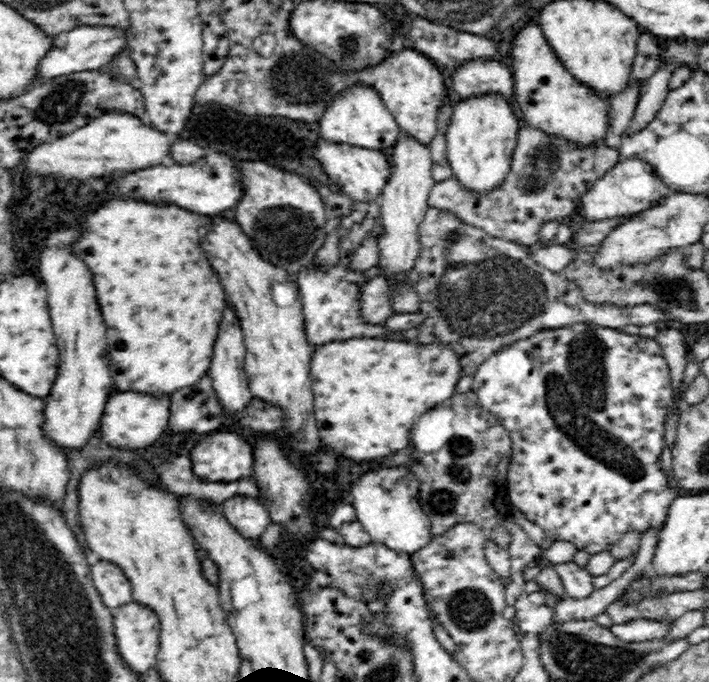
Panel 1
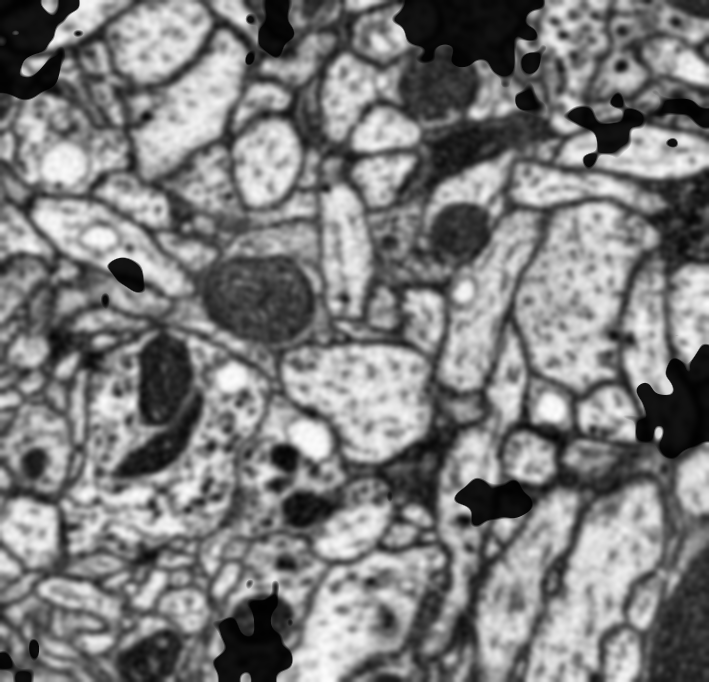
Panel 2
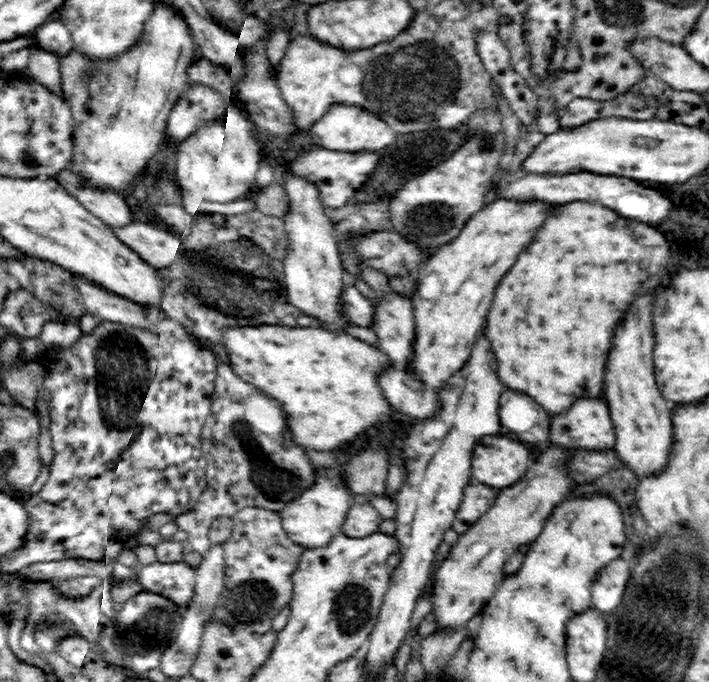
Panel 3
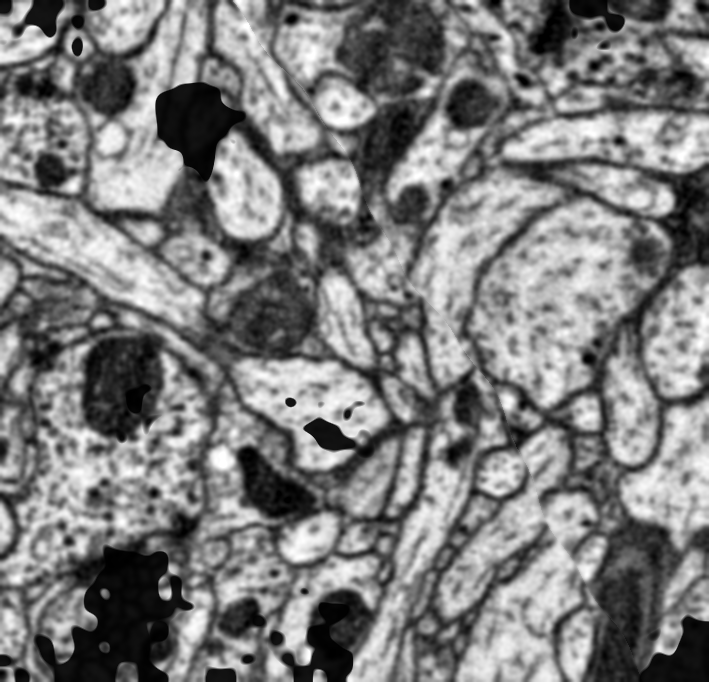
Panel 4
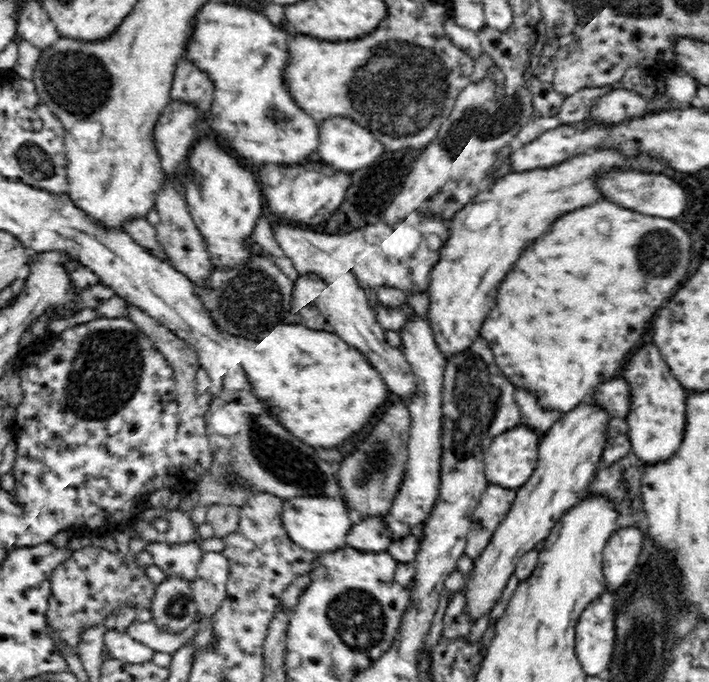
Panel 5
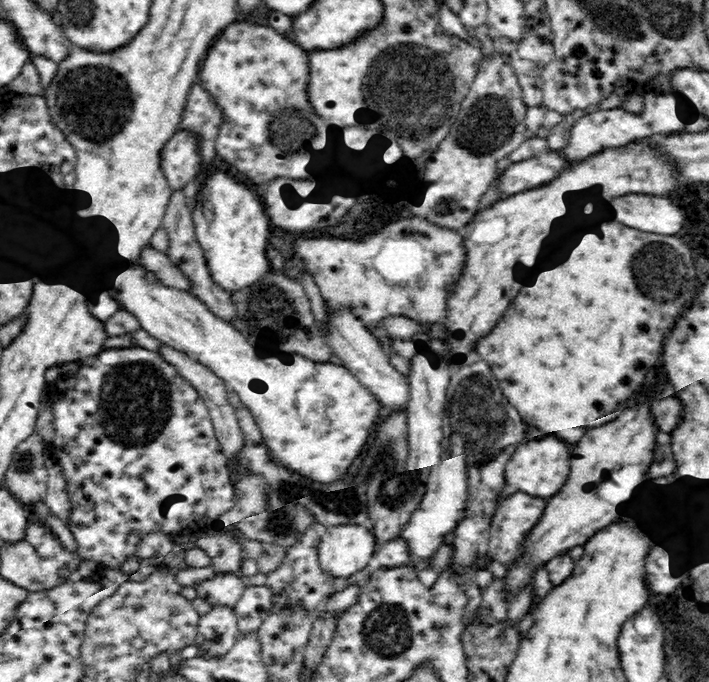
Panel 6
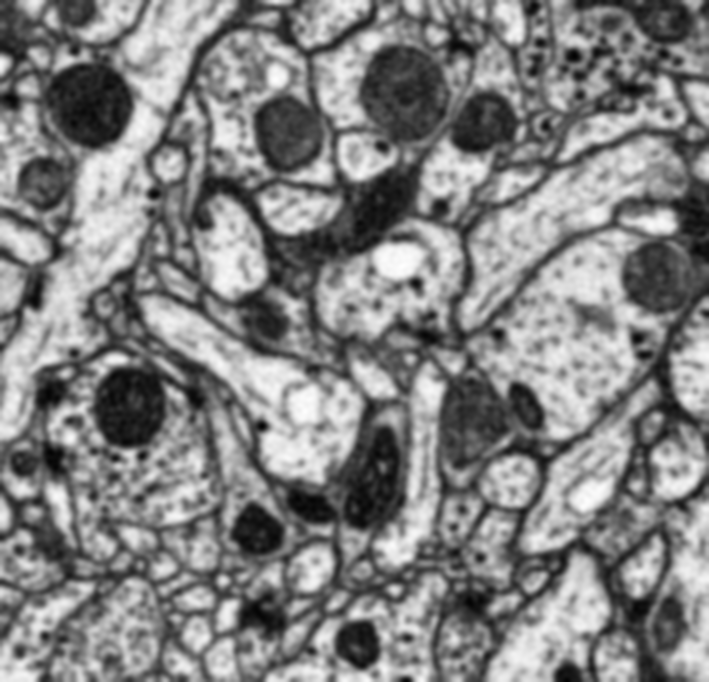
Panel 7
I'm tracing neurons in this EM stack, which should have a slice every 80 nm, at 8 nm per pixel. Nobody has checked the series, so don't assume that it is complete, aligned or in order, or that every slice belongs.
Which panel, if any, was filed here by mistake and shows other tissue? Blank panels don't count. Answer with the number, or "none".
none

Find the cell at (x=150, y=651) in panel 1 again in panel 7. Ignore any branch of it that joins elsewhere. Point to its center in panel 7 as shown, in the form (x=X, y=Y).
(x=616, y=655)

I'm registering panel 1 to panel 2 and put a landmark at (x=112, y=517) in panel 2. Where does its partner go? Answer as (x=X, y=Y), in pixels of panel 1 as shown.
(x=624, y=508)

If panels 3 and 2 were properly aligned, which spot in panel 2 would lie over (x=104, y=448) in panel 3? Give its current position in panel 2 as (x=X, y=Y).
(x=137, y=444)

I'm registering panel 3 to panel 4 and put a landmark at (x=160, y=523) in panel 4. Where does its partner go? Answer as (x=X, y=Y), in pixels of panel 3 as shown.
(x=168, y=498)

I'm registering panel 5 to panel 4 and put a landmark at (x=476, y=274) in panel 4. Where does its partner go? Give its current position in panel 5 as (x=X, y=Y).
(x=494, y=277)

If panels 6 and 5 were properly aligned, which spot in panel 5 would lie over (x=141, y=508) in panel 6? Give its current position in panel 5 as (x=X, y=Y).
(x=122, y=459)

